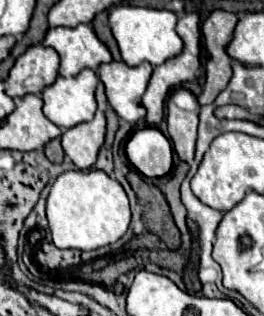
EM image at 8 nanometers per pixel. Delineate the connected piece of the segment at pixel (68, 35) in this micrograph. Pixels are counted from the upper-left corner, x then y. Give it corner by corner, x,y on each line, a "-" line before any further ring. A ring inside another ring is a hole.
78,25
78,27
60,27
60,29
50,29
44,39
46,47
56,49
60,55
60,75
62,77
76,77
82,69
92,69
96,71
102,63
110,63
112,55
108,47
96,37
90,25

